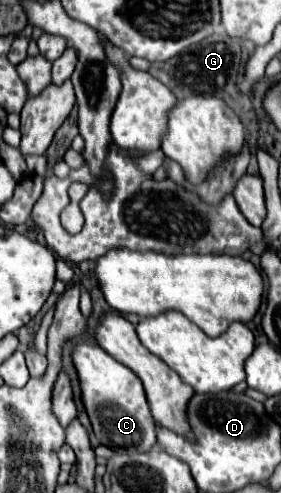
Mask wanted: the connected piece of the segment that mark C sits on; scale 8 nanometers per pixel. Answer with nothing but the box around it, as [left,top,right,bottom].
[72,343,156,453]

